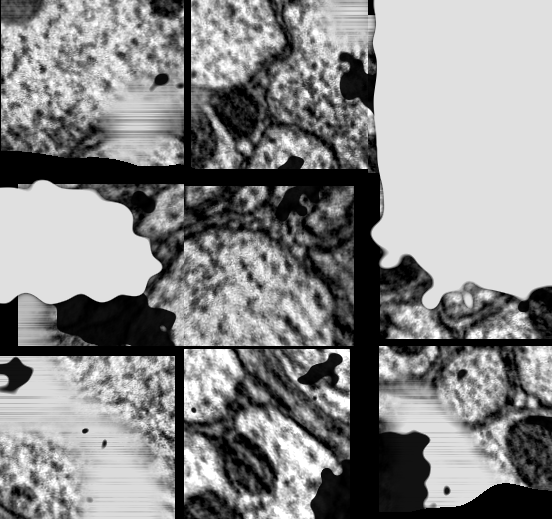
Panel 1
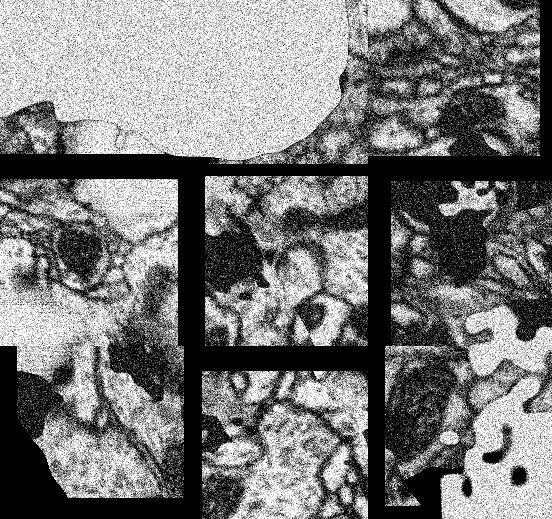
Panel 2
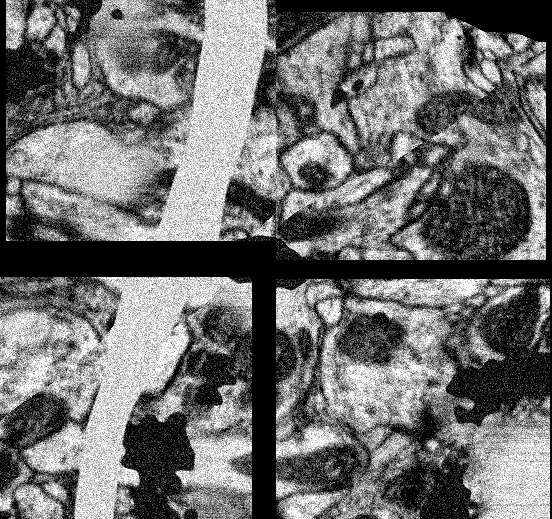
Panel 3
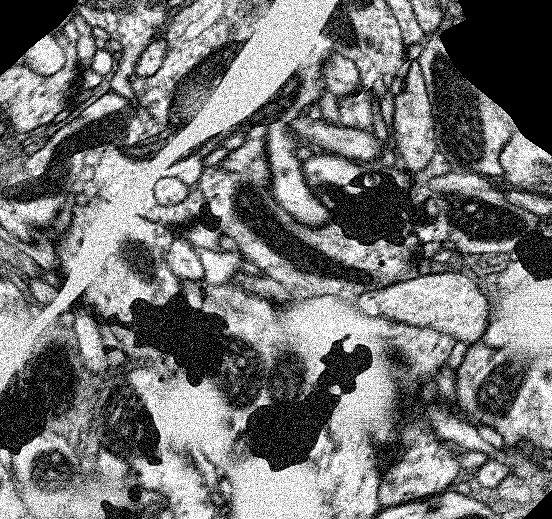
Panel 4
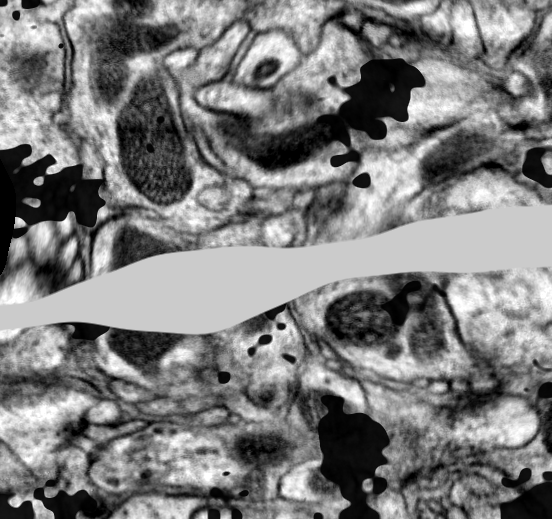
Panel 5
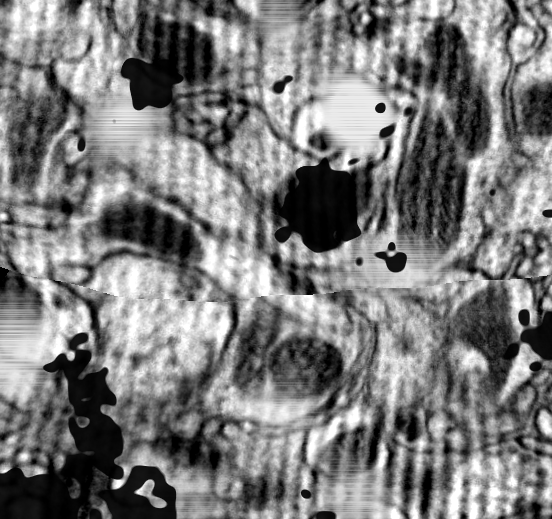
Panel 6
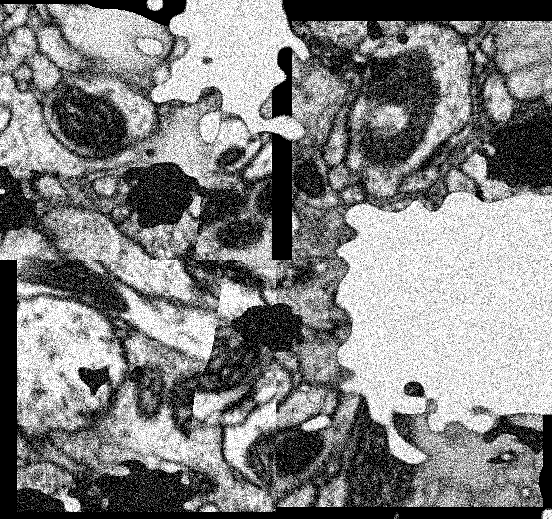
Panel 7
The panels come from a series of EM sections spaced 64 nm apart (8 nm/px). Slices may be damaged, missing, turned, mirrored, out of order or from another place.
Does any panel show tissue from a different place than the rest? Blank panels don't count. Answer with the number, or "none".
1

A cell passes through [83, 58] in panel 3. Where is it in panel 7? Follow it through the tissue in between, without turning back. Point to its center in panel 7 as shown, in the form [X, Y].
[46, 76]

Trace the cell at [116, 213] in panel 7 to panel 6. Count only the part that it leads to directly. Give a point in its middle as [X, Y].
[217, 137]

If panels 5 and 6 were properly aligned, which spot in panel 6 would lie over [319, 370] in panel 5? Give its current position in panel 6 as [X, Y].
[349, 414]

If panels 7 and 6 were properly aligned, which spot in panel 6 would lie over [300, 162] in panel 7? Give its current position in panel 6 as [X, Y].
[403, 403]

